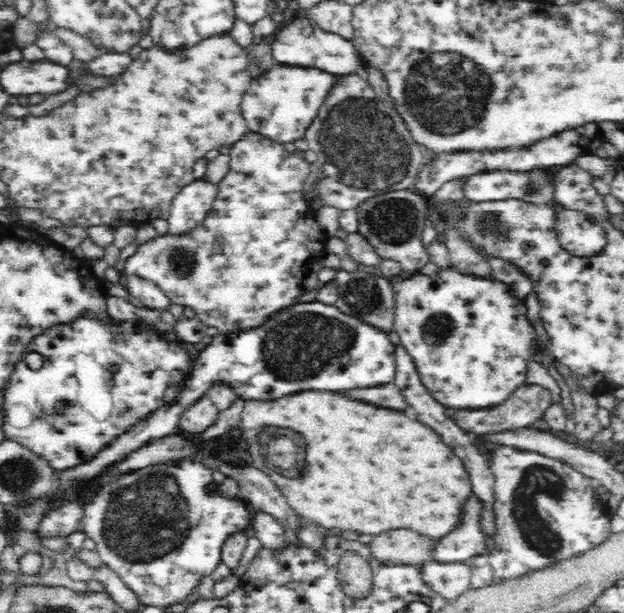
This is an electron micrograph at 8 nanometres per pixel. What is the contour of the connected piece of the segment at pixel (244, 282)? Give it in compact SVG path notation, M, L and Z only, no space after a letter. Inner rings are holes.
M247 132L245 137L236 141L228 149L230 157L228 172L216 183L217 193L214 195L212 208L207 217L184 235L157 236L148 242L139 244L137 251L125 259L124 271L152 281L159 285L163 293L170 299L171 304L179 304L190 307L195 315L207 327L216 327L221 334L227 332L238 332L261 325L269 316L275 312L288 308L297 302L302 295L303 278L310 271L315 259L322 259L326 255L325 243L329 236L321 229L321 225L315 221L316 209L313 203L303 196L303 179L309 174L309 165L300 153L289 153L282 143L270 140L261 134Z

